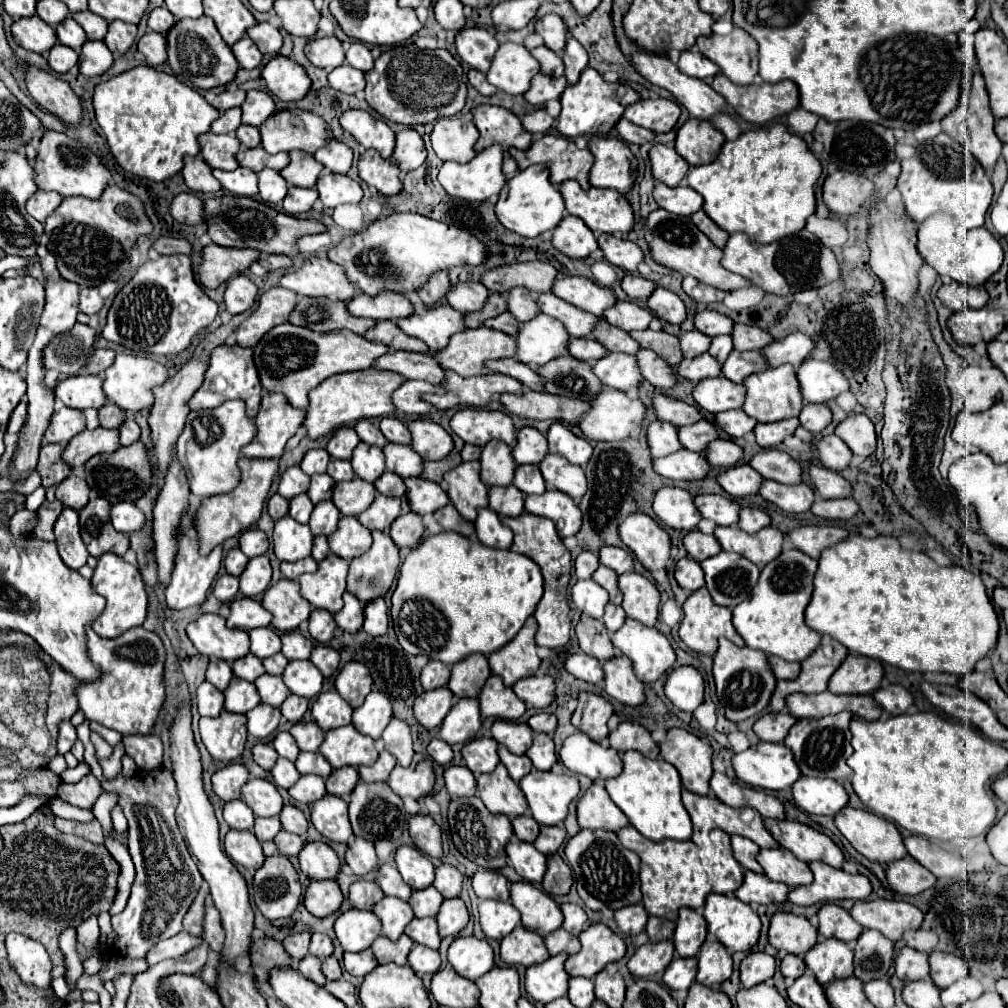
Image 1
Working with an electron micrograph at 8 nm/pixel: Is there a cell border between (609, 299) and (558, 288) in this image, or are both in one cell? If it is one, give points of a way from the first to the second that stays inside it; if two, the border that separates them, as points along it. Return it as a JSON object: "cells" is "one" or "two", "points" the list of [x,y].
{"cells":"one","points":[[580,297]]}

